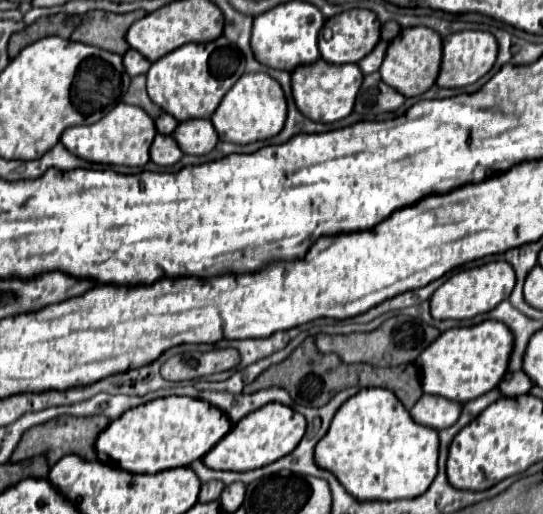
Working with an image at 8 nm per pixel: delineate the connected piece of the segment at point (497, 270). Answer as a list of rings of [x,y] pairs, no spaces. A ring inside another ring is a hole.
[[[491,261],[479,267],[463,269],[453,273],[433,295],[431,295],[431,315],[433,319],[471,319],[479,313],[495,309],[505,301],[515,285],[515,271],[507,261]]]

